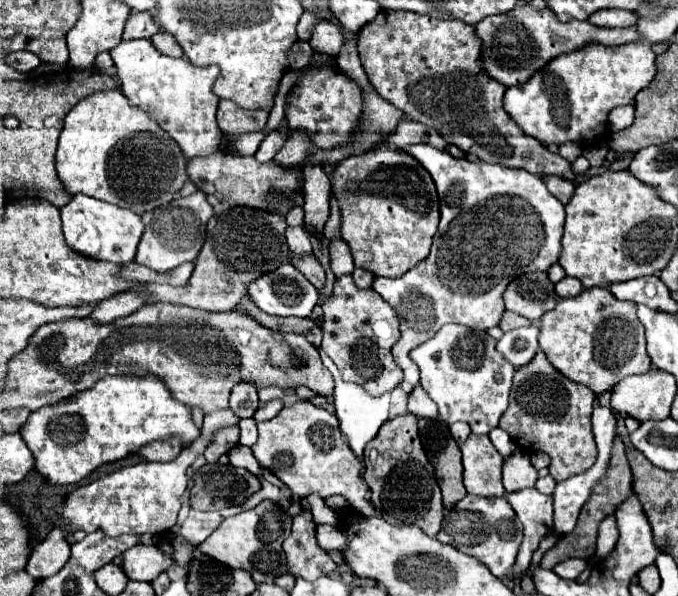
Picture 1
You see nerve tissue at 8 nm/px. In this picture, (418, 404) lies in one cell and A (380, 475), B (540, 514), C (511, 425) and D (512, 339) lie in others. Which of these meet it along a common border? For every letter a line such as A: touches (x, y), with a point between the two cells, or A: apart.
A: touches (413, 414)
B: apart
C: apart
D: apart

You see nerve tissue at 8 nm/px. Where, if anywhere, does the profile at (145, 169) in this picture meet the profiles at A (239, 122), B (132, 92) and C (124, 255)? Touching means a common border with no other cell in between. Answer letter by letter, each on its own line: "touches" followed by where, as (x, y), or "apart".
A: apart
B: touches (154, 121)
C: touches (109, 202)

